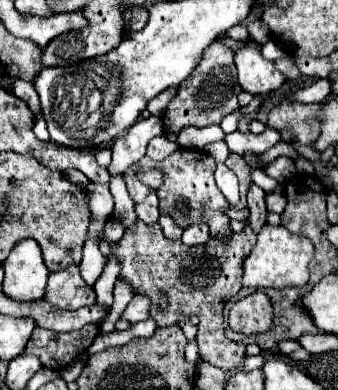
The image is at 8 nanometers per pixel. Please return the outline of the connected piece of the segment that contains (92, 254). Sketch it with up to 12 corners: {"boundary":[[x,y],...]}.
{"boundary":[[89,237],[79,265],[83,281],[93,287],[105,257],[97,237]]}

